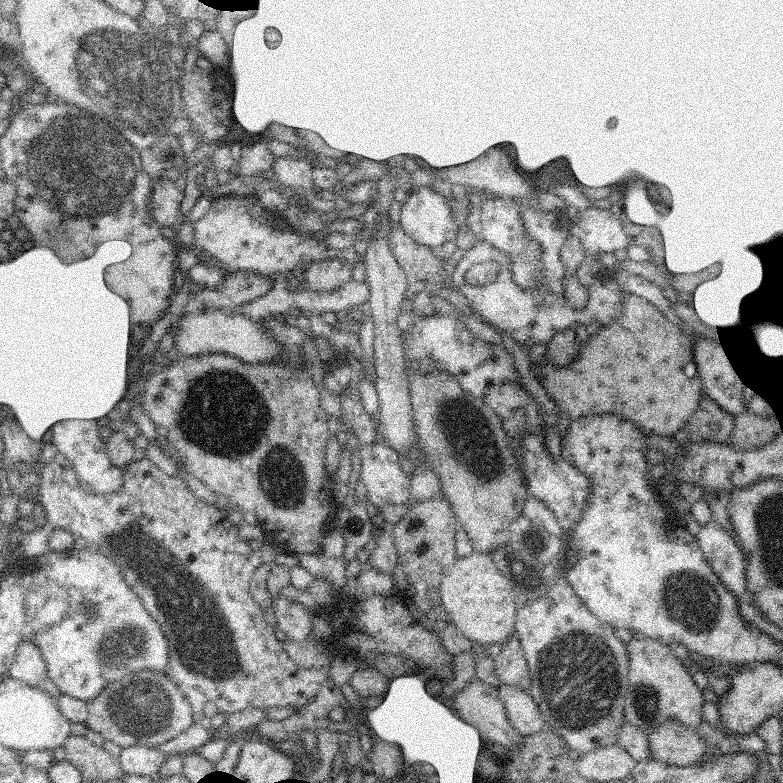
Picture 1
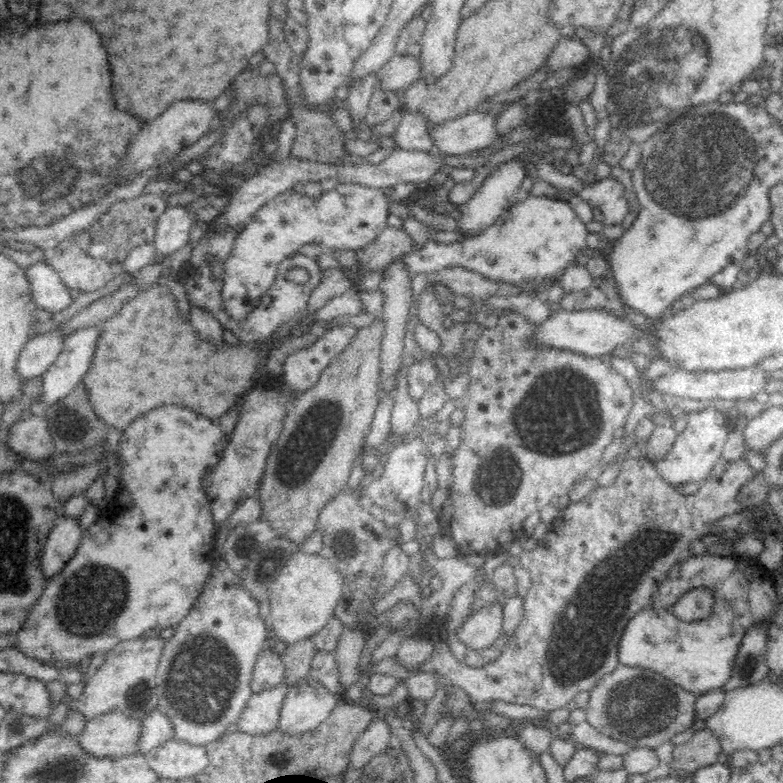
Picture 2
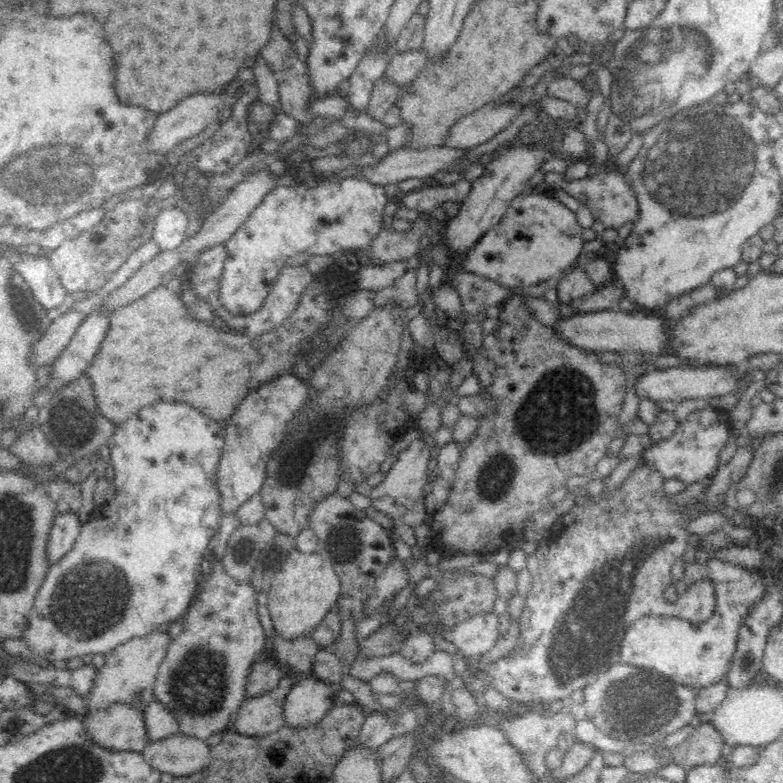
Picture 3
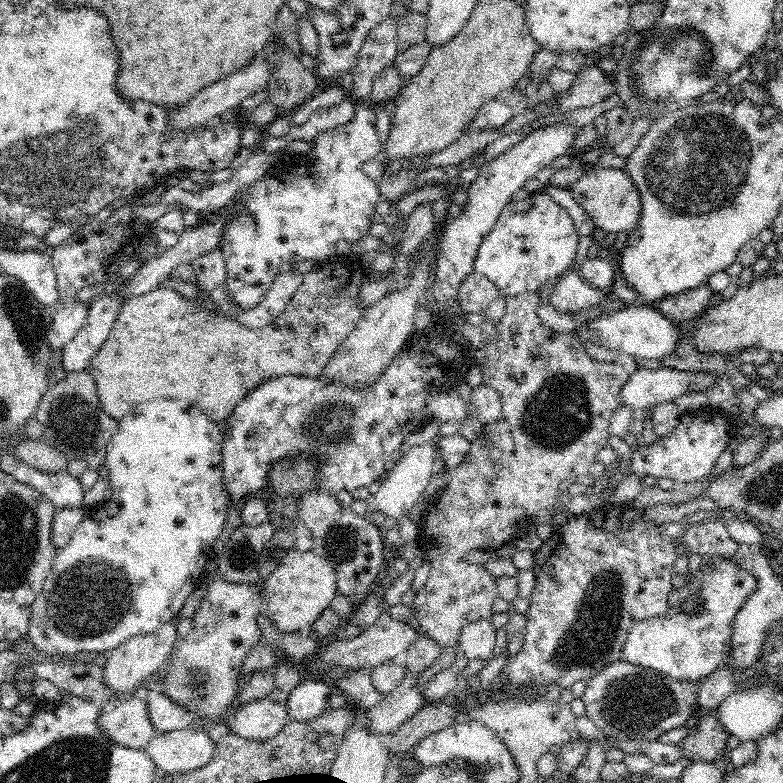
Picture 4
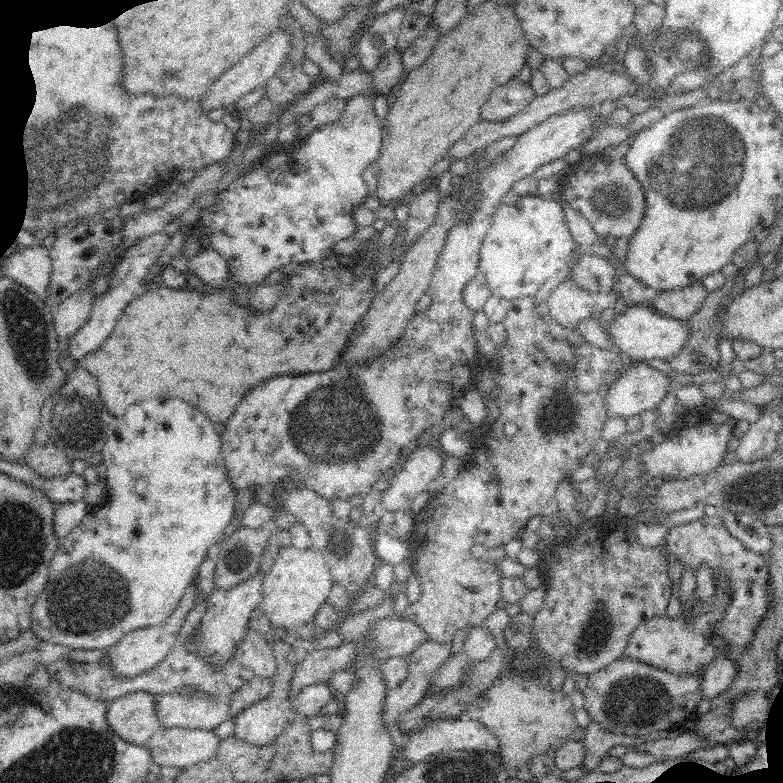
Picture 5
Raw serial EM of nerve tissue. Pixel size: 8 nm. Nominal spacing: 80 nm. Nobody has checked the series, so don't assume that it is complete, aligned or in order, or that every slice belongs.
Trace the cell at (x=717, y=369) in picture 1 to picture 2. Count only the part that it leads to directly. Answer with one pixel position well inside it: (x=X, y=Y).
(x=75, y=361)

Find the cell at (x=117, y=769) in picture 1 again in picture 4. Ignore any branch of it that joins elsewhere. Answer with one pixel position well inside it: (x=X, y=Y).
(x=708, y=739)

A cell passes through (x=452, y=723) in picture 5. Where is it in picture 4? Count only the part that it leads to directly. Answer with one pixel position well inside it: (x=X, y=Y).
(x=475, y=742)

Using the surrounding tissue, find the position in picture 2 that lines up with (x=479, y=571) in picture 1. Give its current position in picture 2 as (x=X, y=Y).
(x=303, y=571)

